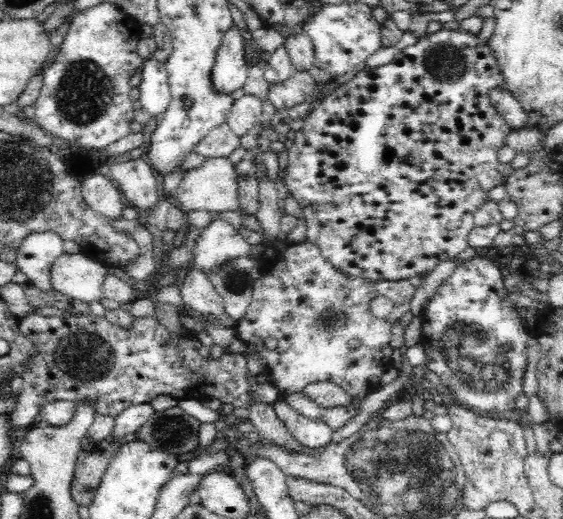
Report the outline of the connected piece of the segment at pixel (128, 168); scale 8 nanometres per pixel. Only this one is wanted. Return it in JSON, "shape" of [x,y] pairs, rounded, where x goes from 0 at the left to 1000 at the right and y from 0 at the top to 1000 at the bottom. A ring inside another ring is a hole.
{"shape":[[[249,304],[224,314],[199,314],[187,329],[231,399],[259,405],[277,397],[284,345],[259,310]]]}

